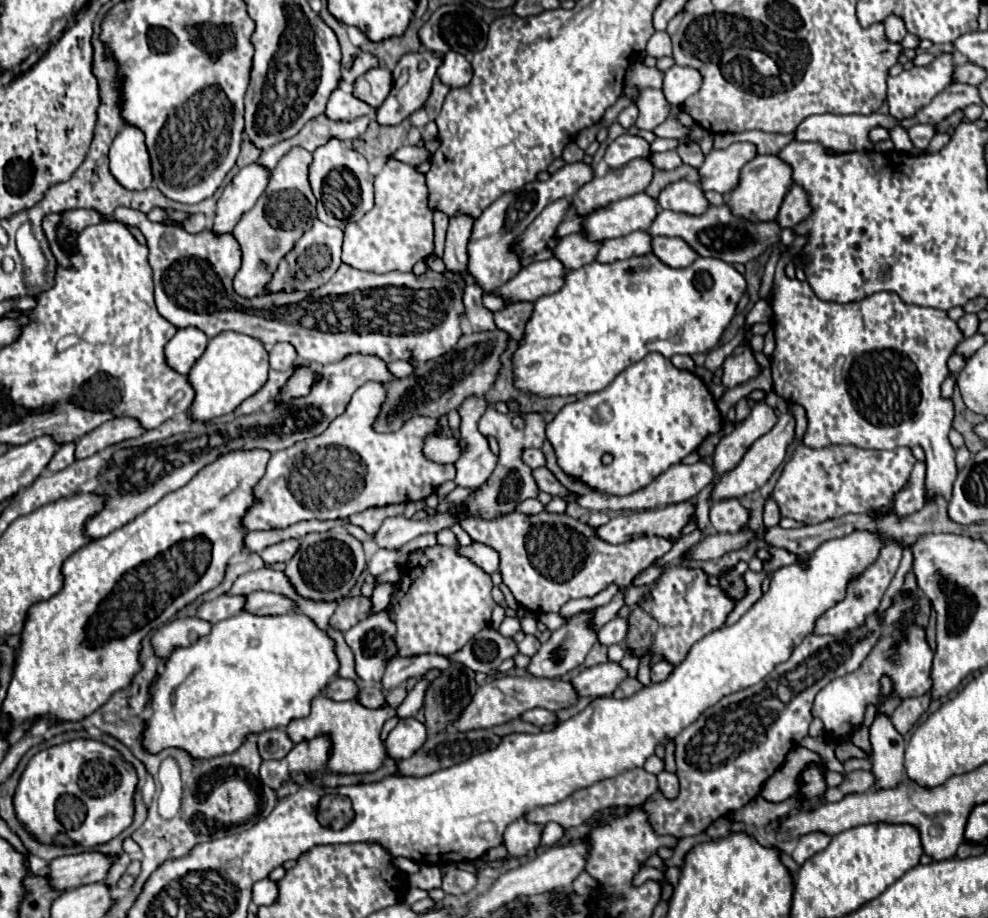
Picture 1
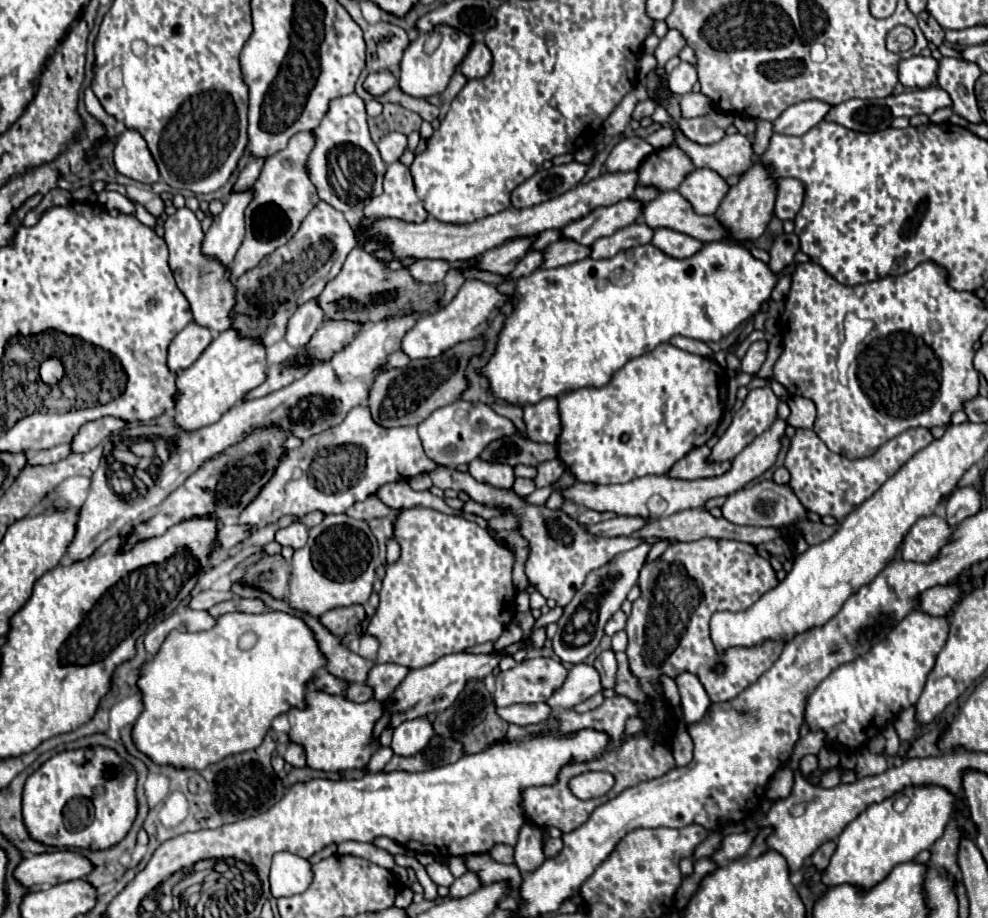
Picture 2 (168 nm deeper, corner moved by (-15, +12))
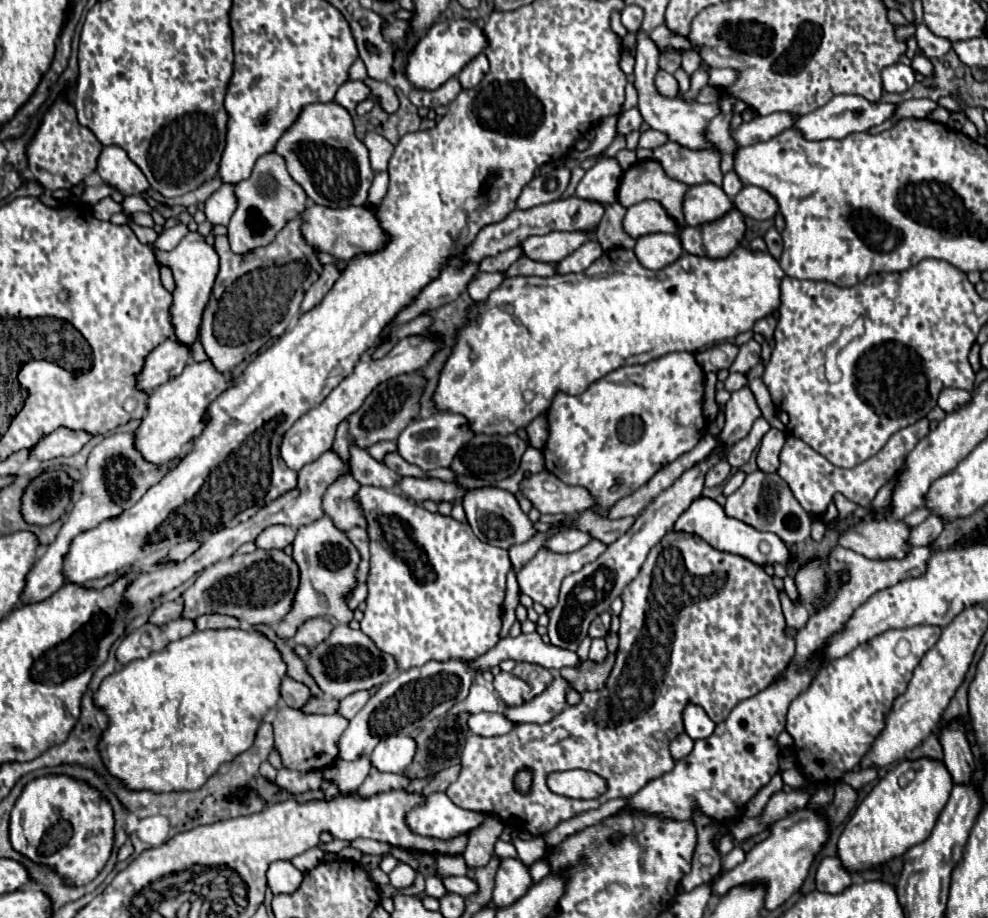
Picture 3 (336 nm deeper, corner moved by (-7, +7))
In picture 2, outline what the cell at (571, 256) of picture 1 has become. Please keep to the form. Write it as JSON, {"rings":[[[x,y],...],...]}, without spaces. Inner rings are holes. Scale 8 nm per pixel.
{"rings":[[[560,238],[558,242],[550,244],[544,250],[544,266],[542,268],[558,268],[564,264],[572,264],[572,262],[588,258],[590,252],[592,252],[590,246],[582,246],[582,244],[576,244],[574,240]]]}

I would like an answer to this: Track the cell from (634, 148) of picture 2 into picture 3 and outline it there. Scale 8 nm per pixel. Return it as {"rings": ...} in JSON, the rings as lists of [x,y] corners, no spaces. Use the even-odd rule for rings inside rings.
{"rings":[[[602,159],[592,169],[586,171],[580,185],[576,187],[576,197],[584,201],[596,201],[610,205],[616,201],[616,189],[622,177],[622,169],[616,159]]]}

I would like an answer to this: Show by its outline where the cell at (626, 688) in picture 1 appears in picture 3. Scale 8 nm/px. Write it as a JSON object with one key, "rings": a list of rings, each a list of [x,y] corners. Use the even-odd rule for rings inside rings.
{"rings":[[[610,653],[606,657],[604,663],[592,663],[592,661],[586,661],[582,663],[580,667],[574,667],[574,669],[562,669],[560,675],[564,677],[564,681],[568,681],[572,685],[572,689],[576,689],[578,693],[584,693],[584,691],[596,691],[596,689],[602,689],[610,671],[612,671],[612,665],[614,665],[614,653]]]}

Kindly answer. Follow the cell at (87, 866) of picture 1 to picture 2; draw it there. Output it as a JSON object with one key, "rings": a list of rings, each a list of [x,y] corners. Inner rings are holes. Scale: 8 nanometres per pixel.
{"rings":[[[56,850],[24,858],[14,876],[26,888],[50,888],[54,884],[86,878],[96,866],[80,852]]]}

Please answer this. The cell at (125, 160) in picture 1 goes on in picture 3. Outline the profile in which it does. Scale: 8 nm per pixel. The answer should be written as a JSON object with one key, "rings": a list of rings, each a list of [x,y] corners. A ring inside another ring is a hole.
{"rings":[[[116,145],[102,149],[98,157],[96,173],[106,185],[118,189],[122,195],[140,195],[140,193],[146,193],[150,187],[144,173],[140,173],[140,169],[132,165],[124,149]]]}

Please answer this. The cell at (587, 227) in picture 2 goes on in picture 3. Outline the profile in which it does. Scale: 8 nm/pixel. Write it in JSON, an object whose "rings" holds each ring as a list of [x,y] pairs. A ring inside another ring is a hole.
{"rings":[[[548,233],[548,235],[532,235],[526,237],[520,243],[520,249],[524,255],[532,261],[548,261],[548,263],[558,263],[572,251],[576,251],[584,241],[588,241],[588,233]]]}

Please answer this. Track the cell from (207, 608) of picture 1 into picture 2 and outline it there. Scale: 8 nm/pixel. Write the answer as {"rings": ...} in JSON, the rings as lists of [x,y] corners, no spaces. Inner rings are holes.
{"rings":[[[206,590],[206,592],[200,592],[198,596],[194,596],[190,600],[190,608],[194,610],[208,610],[212,608],[214,604],[218,602],[224,602],[224,600],[230,600],[234,594],[232,592],[216,592],[216,590]]]}

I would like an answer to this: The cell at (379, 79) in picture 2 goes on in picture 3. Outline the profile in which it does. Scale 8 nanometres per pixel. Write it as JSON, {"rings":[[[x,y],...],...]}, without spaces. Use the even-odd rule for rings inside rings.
{"rings":[[[346,81],[338,89],[338,93],[334,97],[334,103],[340,105],[340,107],[344,107],[344,109],[348,109],[350,113],[354,113],[356,105],[360,101],[364,101],[366,97],[370,97],[370,89],[362,81]]]}

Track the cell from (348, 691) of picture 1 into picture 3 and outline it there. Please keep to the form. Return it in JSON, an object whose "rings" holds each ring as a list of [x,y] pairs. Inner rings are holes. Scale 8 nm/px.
{"rings":[[[284,677],[280,683],[280,697],[288,707],[300,709],[310,699],[310,691],[306,685],[302,685],[290,677]]]}

